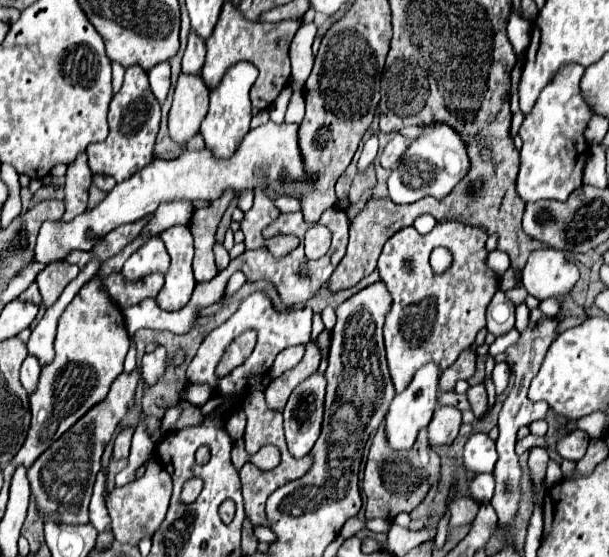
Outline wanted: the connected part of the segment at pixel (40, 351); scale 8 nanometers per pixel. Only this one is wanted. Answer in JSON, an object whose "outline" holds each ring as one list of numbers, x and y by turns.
{"outline":[[99,258,89,260,89,264,79,272,79,276,73,282,69,282,69,286,63,290,63,294,59,296,59,300,53,306,47,308,47,312,41,318,41,322,35,326,35,330,33,330,33,334,31,334,29,342,27,342,27,348,29,348,29,354,39,360,41,368,47,366,53,360,53,356,55,356,55,352,53,352,53,340,55,340,55,328,57,328,59,314,75,298,75,294,81,290,81,286,85,282,89,282,93,278,93,274,99,272,99,268,101,268,101,260]]}

